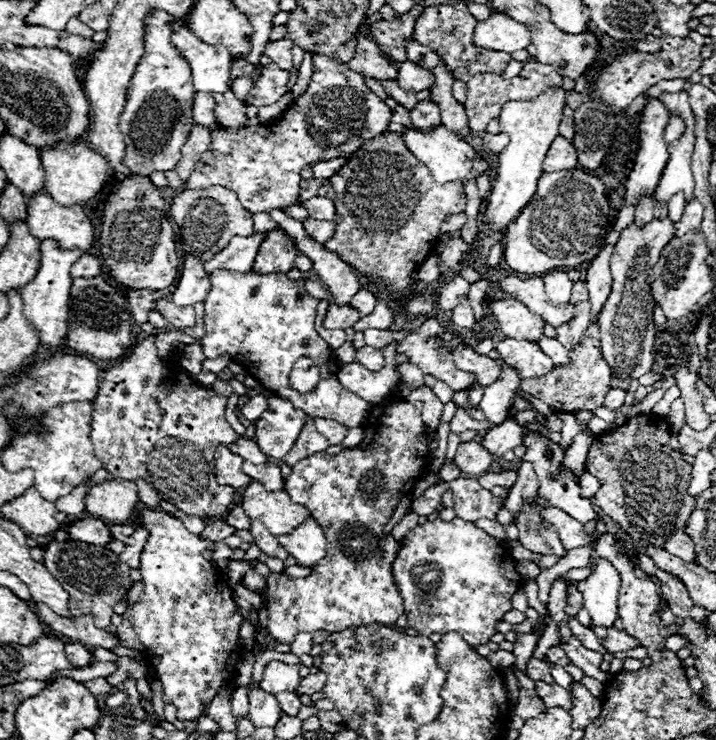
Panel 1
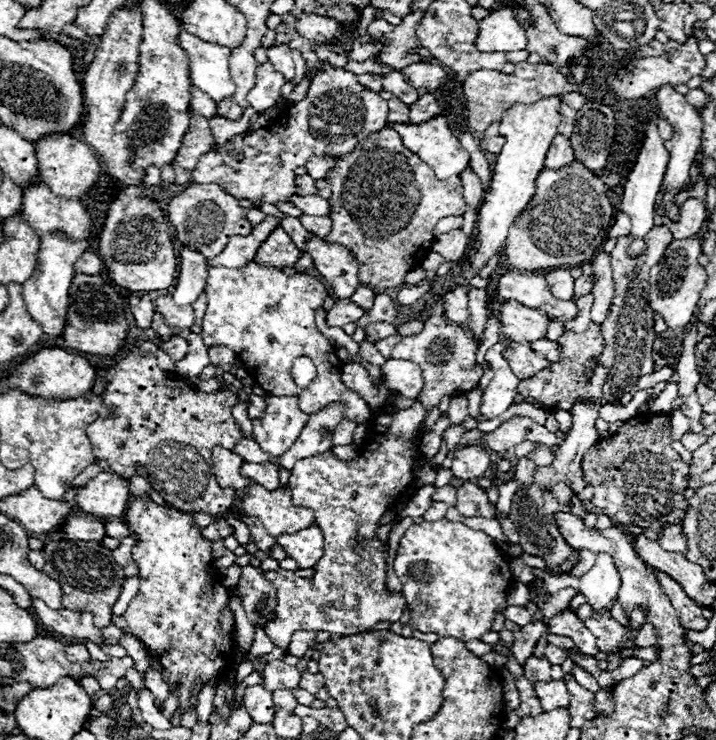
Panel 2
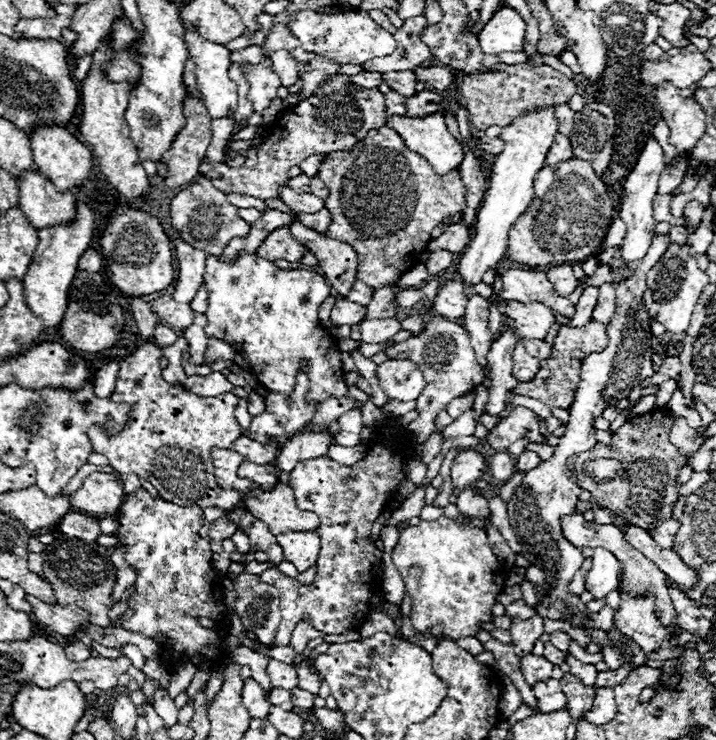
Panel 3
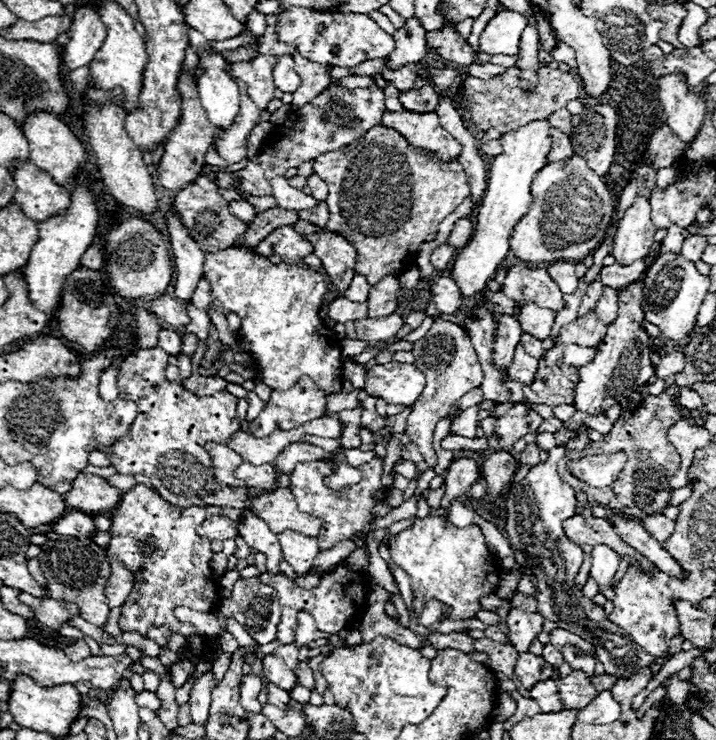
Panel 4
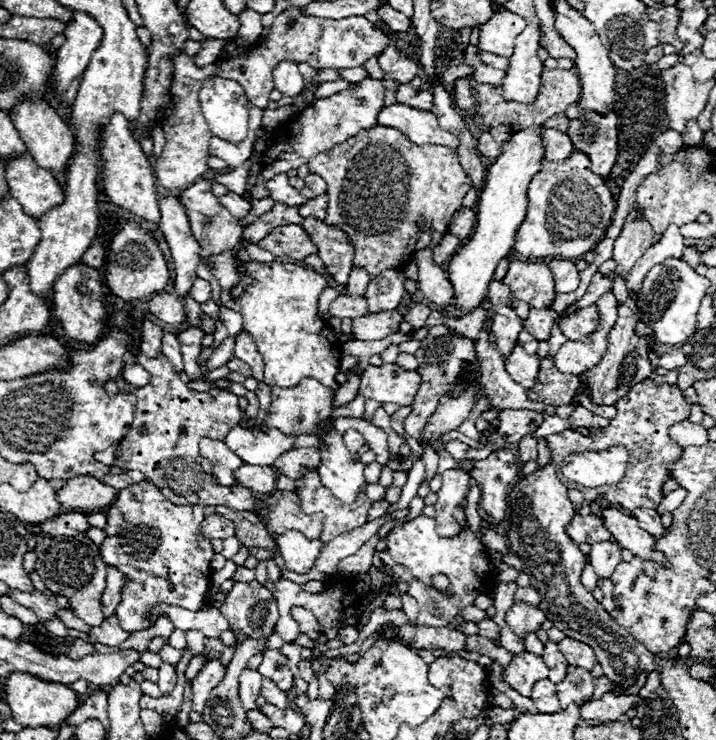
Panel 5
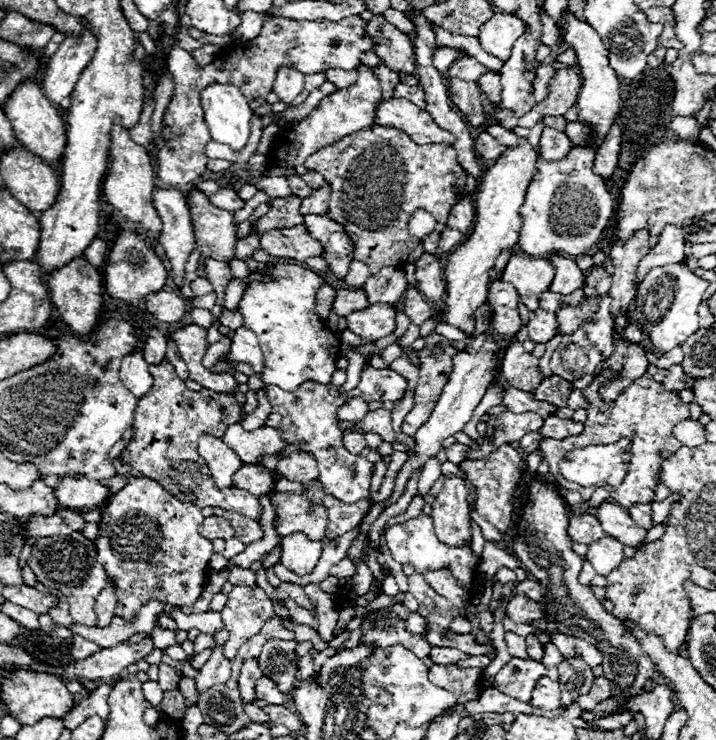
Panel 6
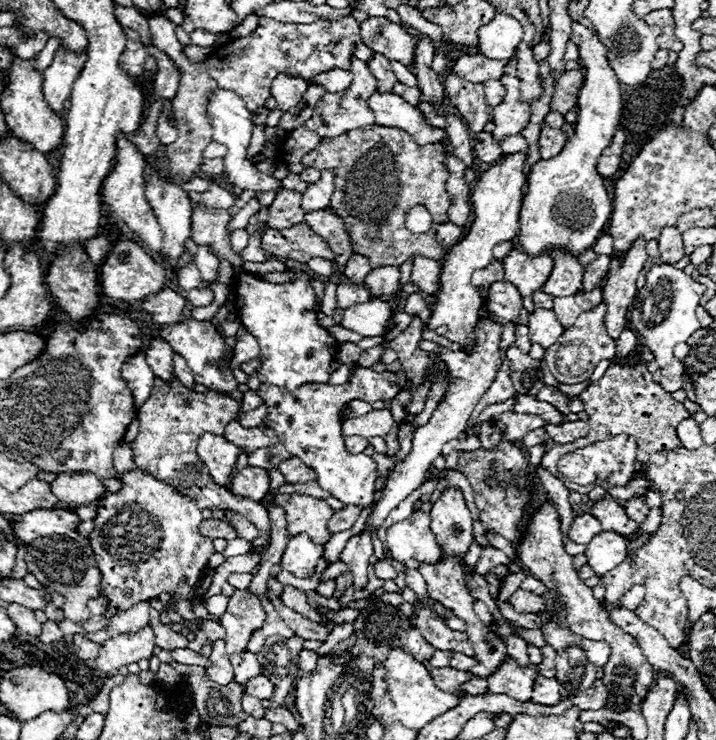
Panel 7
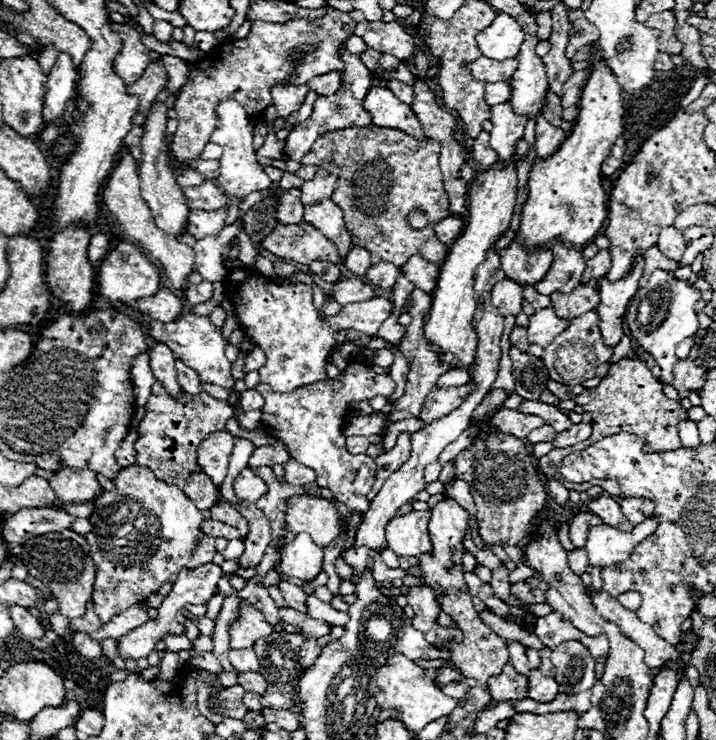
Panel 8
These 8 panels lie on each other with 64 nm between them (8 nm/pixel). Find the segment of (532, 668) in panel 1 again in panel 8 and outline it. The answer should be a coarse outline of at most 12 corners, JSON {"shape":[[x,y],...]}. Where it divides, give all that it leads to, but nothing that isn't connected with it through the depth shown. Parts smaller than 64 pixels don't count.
{"shape":[[508,662],[488,680],[496,700],[528,698],[528,678]]}

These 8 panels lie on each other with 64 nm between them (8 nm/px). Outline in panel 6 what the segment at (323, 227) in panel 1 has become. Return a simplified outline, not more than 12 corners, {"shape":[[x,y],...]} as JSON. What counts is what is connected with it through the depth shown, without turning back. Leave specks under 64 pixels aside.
{"shape":[[330,186],[312,190],[302,200],[300,212],[326,214]]}

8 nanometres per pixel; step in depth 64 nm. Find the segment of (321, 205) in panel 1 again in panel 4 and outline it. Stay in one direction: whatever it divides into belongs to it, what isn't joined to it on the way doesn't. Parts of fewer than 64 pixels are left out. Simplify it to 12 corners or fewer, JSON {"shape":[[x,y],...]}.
{"shape":[[286,178],[272,182],[278,206],[310,210],[318,200],[288,186]]}

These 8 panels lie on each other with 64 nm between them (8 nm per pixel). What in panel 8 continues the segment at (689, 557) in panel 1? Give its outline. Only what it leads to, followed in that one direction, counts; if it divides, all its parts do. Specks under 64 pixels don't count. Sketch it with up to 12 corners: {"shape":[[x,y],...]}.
{"shape":[[618,498],[626,520],[644,522],[642,498]]}

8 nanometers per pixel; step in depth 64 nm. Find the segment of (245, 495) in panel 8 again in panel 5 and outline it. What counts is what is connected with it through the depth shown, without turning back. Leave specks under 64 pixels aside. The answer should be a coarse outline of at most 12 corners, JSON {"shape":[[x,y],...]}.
{"shape":[[242,464],[234,478],[252,492],[270,494],[276,486],[272,466]]}

